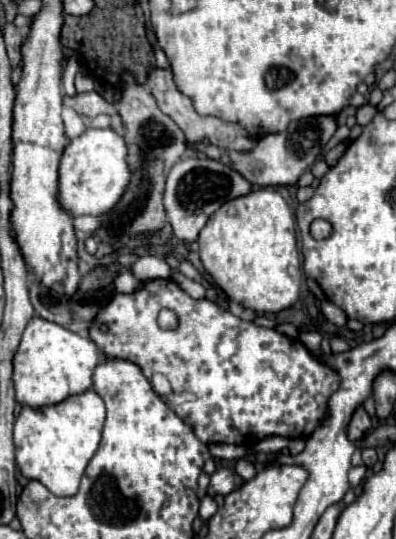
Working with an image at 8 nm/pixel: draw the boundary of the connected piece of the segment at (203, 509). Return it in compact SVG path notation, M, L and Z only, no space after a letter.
M205 495L201 499L198 516L203 520L208 520L217 512L217 510L218 506L214 499L209 495Z

